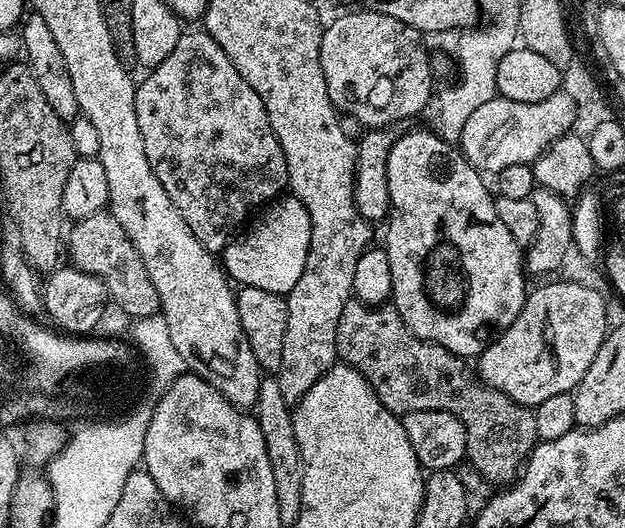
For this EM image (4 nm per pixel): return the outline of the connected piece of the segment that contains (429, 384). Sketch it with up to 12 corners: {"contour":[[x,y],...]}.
{"contour":[[350,300],[336,356],[397,416],[450,412],[488,482],[516,481],[535,409]]}

